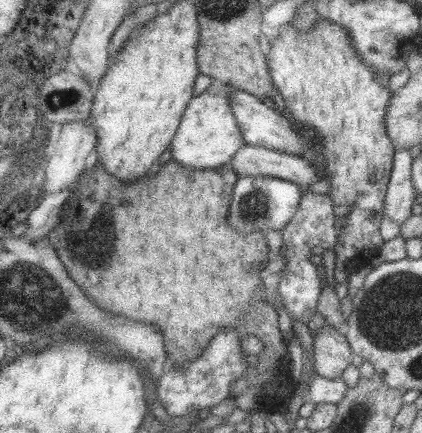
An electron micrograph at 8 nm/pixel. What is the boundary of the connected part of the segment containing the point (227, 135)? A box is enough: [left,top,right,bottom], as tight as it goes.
[170,81,245,169]

